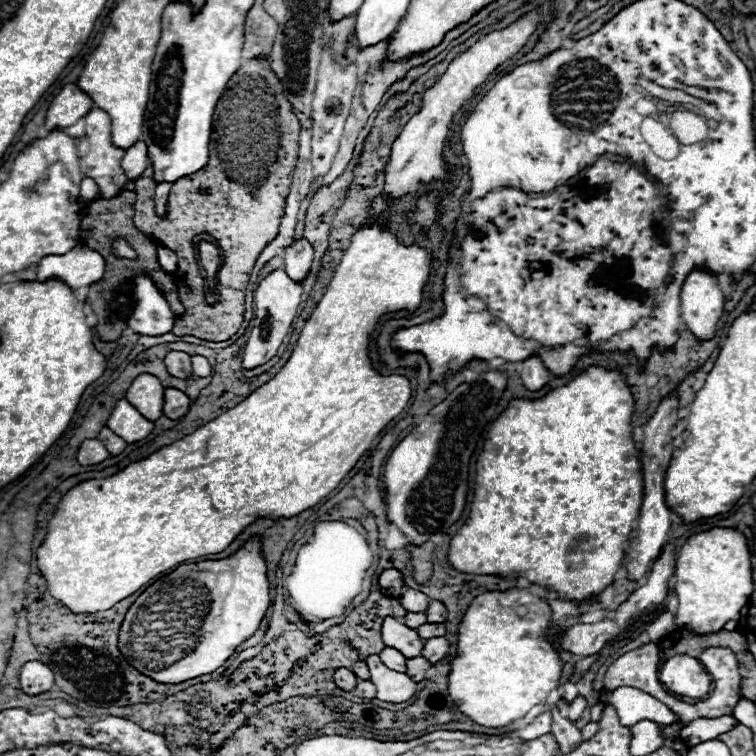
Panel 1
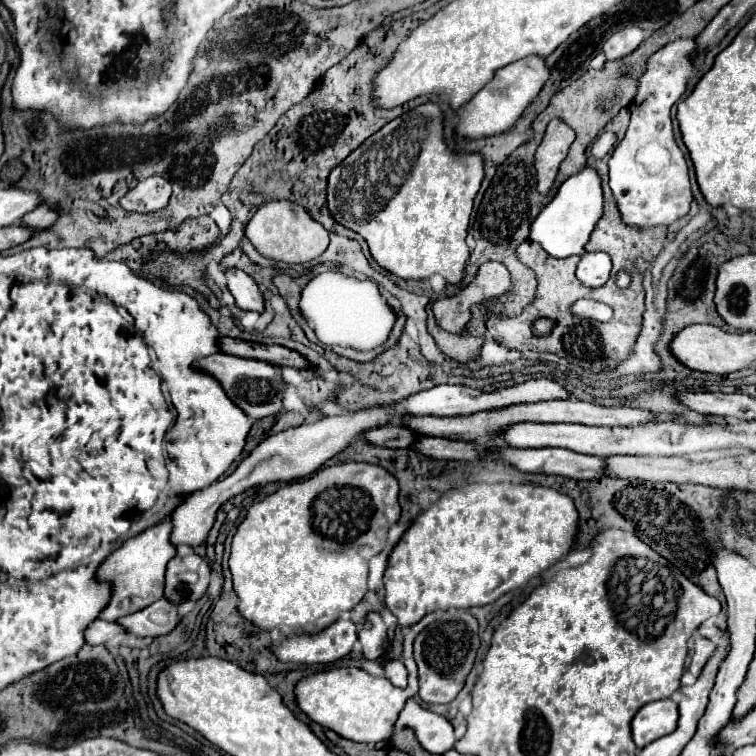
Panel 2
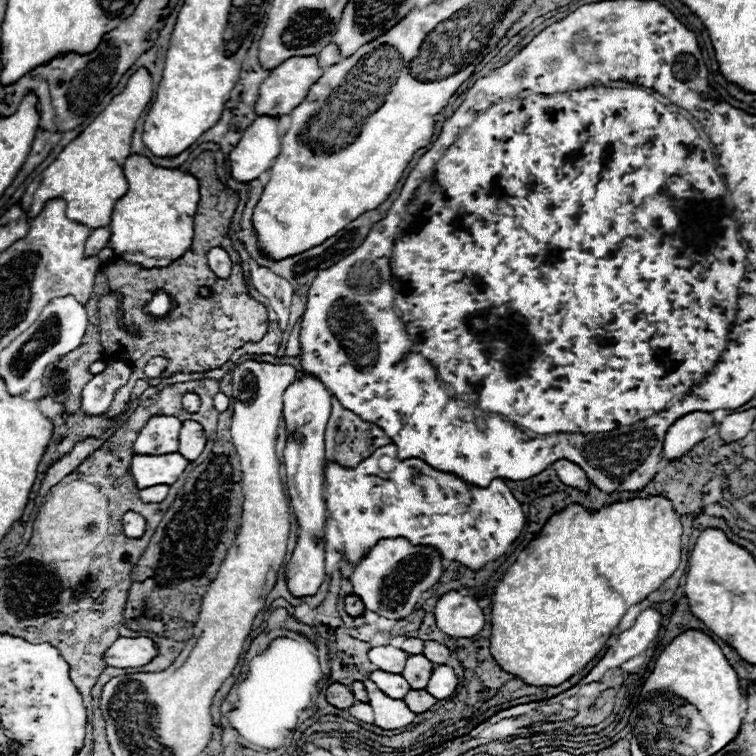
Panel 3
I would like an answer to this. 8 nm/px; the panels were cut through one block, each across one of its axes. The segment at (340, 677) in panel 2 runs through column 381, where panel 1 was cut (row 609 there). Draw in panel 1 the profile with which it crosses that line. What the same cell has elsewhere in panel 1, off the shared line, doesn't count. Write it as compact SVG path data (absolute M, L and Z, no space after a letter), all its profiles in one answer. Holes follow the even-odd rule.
M712 528L708 532L690 536L678 552L676 578L676 626L684 630L694 630L694 634L712 634L716 630L722 630L728 620L738 620L740 610L746 606L748 596L752 594L752 568L746 538L730 528Z

